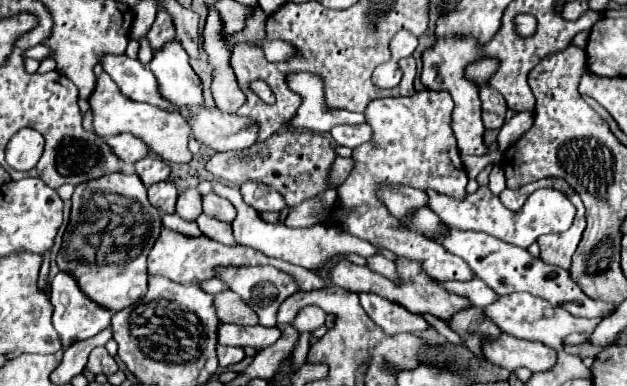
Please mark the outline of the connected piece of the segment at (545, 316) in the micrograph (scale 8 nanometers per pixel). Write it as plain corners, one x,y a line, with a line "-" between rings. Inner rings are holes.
510,293
510,295
502,295
494,303
490,303
488,307
484,307
484,315
492,323
496,323
504,333
516,335
520,339
540,341
540,343
544,343
548,347
554,347
556,351
562,351
562,339
568,337
570,333
584,333
586,337
590,337
594,333
594,329
598,327
598,323
602,321
602,317
596,317
596,319
576,317
576,315
568,313
562,307
552,307
544,299
532,297
530,293

